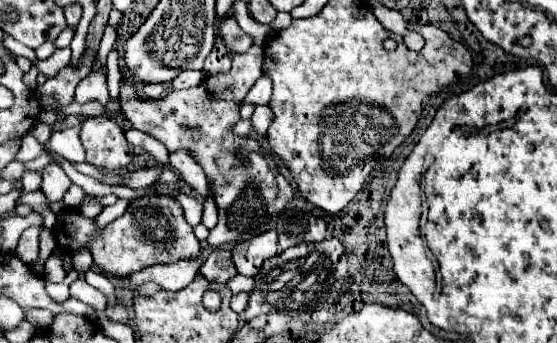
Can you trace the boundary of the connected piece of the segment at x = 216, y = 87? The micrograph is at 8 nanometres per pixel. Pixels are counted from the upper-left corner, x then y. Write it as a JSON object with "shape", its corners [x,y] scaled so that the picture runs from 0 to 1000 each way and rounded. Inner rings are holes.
{"shape":[[[452,134],[442,157],[424,157],[417,169],[417,198],[409,210],[373,222],[363,245],[338,262],[309,262],[298,280],[291,280],[291,292],[255,297],[248,292],[248,274],[233,239],[223,239],[215,251],[219,327],[233,350],[237,373],[287,408],[302,431],[302,443],[338,437],[366,490],[381,536],[381,577],[395,624],[388,665],[377,671],[373,688],[373,711],[381,723],[417,717],[424,706],[470,682],[481,665],[496,659],[496,636],[503,624],[492,589],[470,601],[467,571],[460,577],[460,560],[452,560],[499,554],[496,513],[485,490],[485,455],[474,449],[463,402],[420,391],[420,367],[431,350],[434,292],[456,251],[456,239],[470,222],[470,192],[474,146]],[[370,239],[377,239],[377,257]]]}

